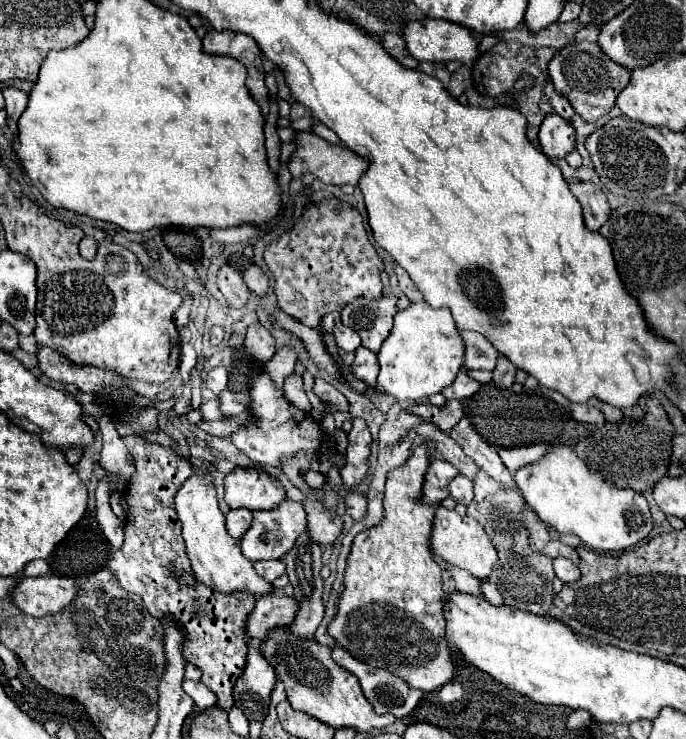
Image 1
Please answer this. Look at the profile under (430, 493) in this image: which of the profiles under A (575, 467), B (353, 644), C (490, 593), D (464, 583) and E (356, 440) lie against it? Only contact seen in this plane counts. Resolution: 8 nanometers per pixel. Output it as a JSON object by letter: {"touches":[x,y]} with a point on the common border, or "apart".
{"A":"apart","B":{"touches":[421,488]},"C":"apart","D":"apart","E":"apart"}

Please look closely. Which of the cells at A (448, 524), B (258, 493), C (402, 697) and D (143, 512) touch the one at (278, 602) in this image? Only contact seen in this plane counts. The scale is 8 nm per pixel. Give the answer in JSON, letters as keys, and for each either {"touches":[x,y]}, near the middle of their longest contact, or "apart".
{"A":"apart","B":"apart","C":"apart","D":{"touches":[246,623]}}

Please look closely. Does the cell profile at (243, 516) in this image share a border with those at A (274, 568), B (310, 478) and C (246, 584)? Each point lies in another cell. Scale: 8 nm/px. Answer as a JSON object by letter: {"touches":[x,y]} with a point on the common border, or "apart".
{"A":"apart","B":"apart","C":{"touches":[228,531]}}

